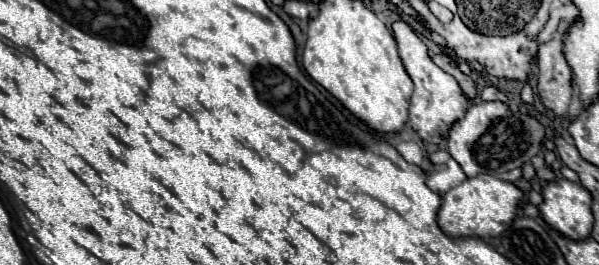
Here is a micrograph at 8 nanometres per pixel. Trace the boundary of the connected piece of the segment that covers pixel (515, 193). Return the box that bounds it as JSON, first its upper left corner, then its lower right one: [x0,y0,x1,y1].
[437,174,523,238]

